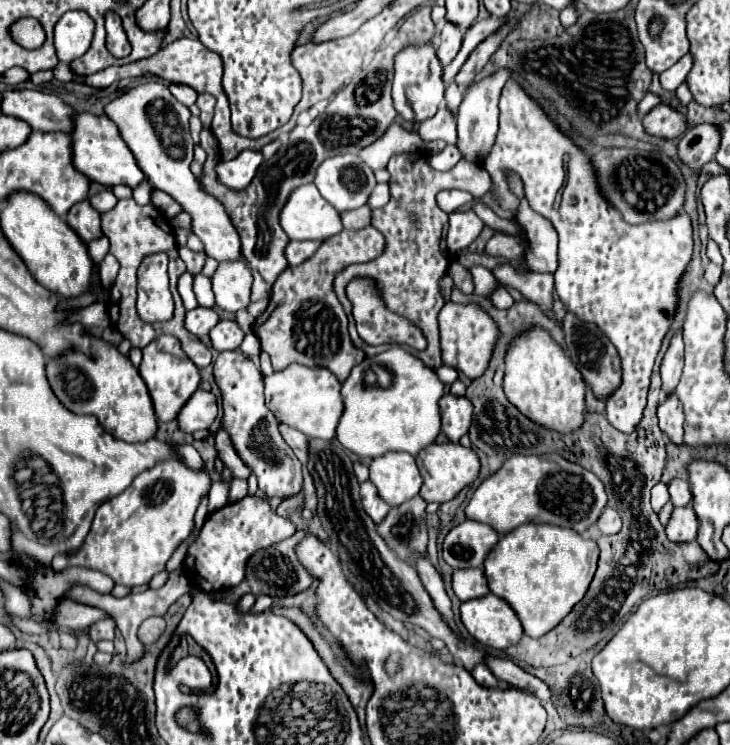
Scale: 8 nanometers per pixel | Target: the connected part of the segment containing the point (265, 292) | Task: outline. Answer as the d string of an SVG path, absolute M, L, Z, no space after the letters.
M250 268L252 276L254 276L254 284L252 284L252 300L260 300L260 298L268 298L270 296L270 284L264 282L264 278L258 274L258 270Z

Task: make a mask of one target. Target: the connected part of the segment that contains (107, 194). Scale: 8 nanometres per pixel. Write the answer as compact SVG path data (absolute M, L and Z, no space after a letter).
M102 190L102 192L98 192L98 194L94 194L94 196L90 198L90 204L92 204L98 212L110 210L112 204L116 204L116 196L114 196L110 190Z

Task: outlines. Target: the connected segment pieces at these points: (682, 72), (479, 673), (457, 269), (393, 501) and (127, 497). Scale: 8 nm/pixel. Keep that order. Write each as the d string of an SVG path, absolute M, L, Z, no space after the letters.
M692 54L682 56L672 68L668 68L666 72L660 74L660 82L662 82L662 86L664 86L666 90L674 92L674 90L682 84L682 80L688 76L692 64L694 64L694 56L692 56Z
M478 664L478 666L472 670L472 674L474 674L474 680L476 680L478 684L482 684L482 686L498 686L498 680L494 678L494 674L492 674L486 666L482 666L482 664Z
M452 262L452 264L450 264L448 274L452 276L454 284L456 284L464 294L472 294L472 292L474 292L472 274L470 274L470 270L468 270L468 268L464 268L464 266L462 266L462 264L458 264L458 262Z
M388 452L370 464L370 480L378 496L388 506L400 506L420 492L422 478L414 456L408 452Z
M176 460L160 462L144 470L134 482L112 500L106 500L94 516L92 528L84 544L72 554L56 554L52 560L54 570L82 566L110 576L116 584L142 586L154 574L166 570L166 562L176 548L188 538L194 528L194 512L198 502L210 490L210 476L194 472Z

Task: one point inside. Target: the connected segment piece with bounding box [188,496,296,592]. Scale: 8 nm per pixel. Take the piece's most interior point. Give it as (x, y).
(230, 536)

